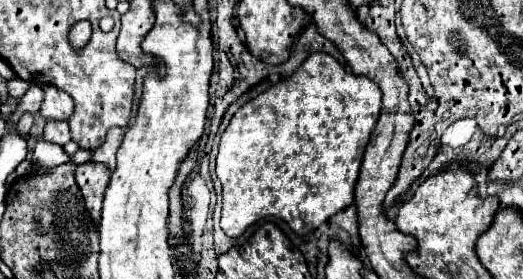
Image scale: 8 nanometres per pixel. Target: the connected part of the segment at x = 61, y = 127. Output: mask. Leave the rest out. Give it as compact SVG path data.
M48 120L44 128L43 139L55 142L55 144L69 142L71 134L69 134L68 122L65 120Z

